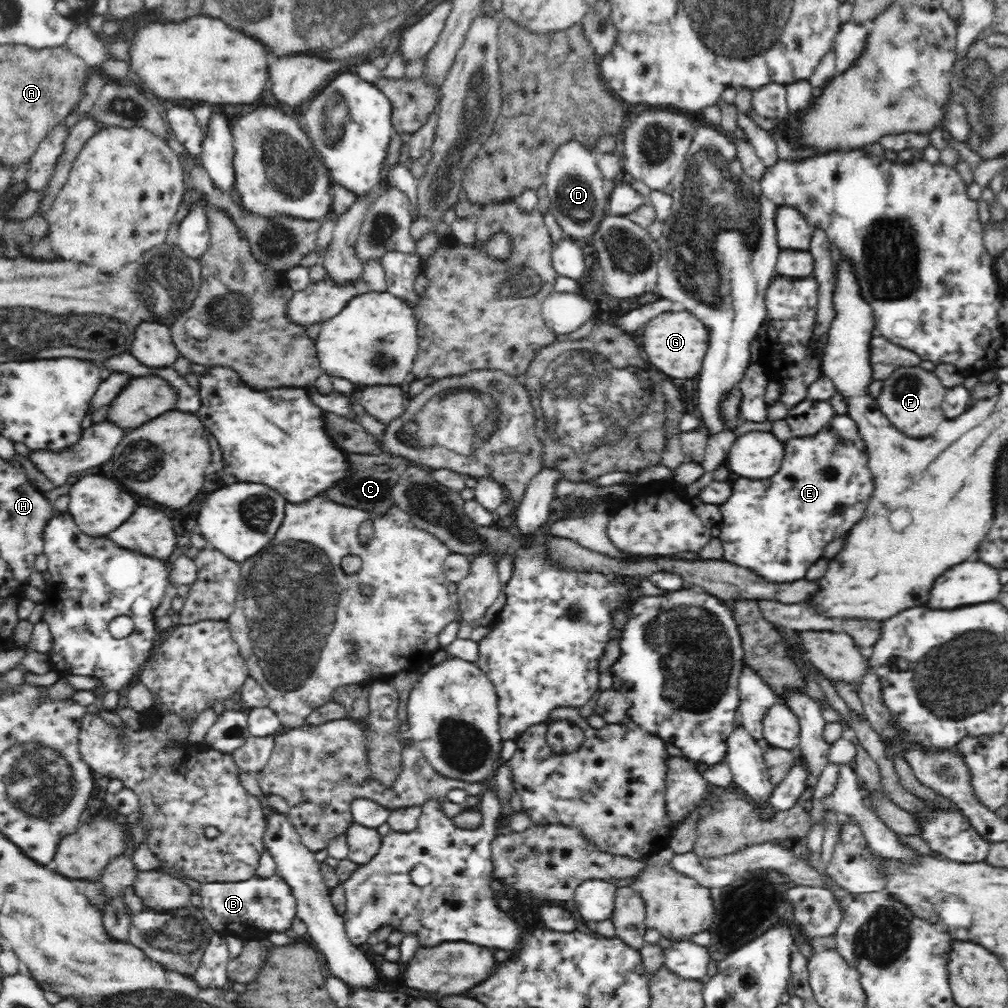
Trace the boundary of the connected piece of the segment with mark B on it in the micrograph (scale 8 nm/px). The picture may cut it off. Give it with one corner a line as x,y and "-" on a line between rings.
278,874
270,878
254,875
241,883
206,883
198,890
202,896
201,911
215,932
237,936
254,930
268,933
286,932
297,919
295,896
286,881

